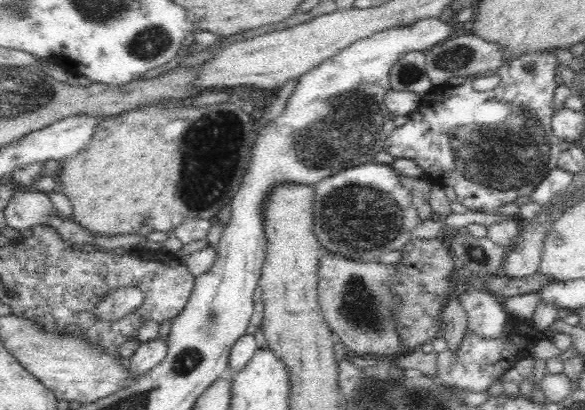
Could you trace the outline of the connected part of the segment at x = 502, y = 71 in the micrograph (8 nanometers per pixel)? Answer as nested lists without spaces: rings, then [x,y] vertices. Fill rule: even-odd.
[[[532,52],[531,54],[522,54],[517,58],[507,62],[499,69],[493,71],[494,75],[498,75],[499,85],[491,91],[476,91],[473,87],[473,82],[477,76],[470,76],[461,83],[461,85],[451,86],[451,85],[440,85],[433,87],[430,93],[421,96],[419,100],[419,105],[415,111],[412,111],[406,118],[401,119],[397,122],[395,126],[391,126],[386,133],[384,139],[384,150],[391,154],[396,159],[405,157],[405,159],[413,159],[417,162],[417,165],[423,169],[423,176],[431,180],[435,185],[451,185],[456,192],[456,200],[461,205],[464,205],[468,211],[481,212],[495,214],[498,213],[499,207],[504,206],[507,203],[514,203],[518,197],[523,197],[523,195],[530,194],[536,187],[547,177],[548,173],[554,167],[558,166],[559,157],[561,155],[561,143],[554,135],[552,130],[552,117],[555,113],[553,108],[553,94],[559,83],[555,81],[555,69],[558,65],[558,60],[555,59],[554,55],[549,52]],[[526,64],[533,64],[535,70],[533,73],[525,73],[523,67]]]

